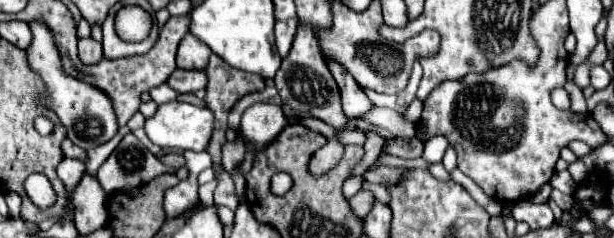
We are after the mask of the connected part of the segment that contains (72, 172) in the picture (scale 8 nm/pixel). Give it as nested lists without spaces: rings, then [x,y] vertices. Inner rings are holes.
[[[63,159],[63,161],[59,163],[59,167],[57,167],[57,175],[59,175],[59,179],[65,183],[65,187],[67,187],[69,203],[71,203],[71,191],[73,191],[73,187],[79,183],[83,171],[85,171],[85,165],[83,165],[81,161],[77,161],[77,159]]]

